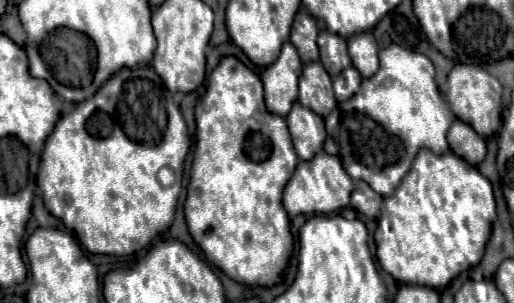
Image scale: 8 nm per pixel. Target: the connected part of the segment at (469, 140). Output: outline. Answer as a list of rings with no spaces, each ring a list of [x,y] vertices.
[[[456,120],[450,130],[448,130],[448,144],[450,144],[450,150],[464,158],[468,164],[472,166],[478,166],[484,156],[486,156],[486,142],[482,136],[478,136],[468,124]]]

